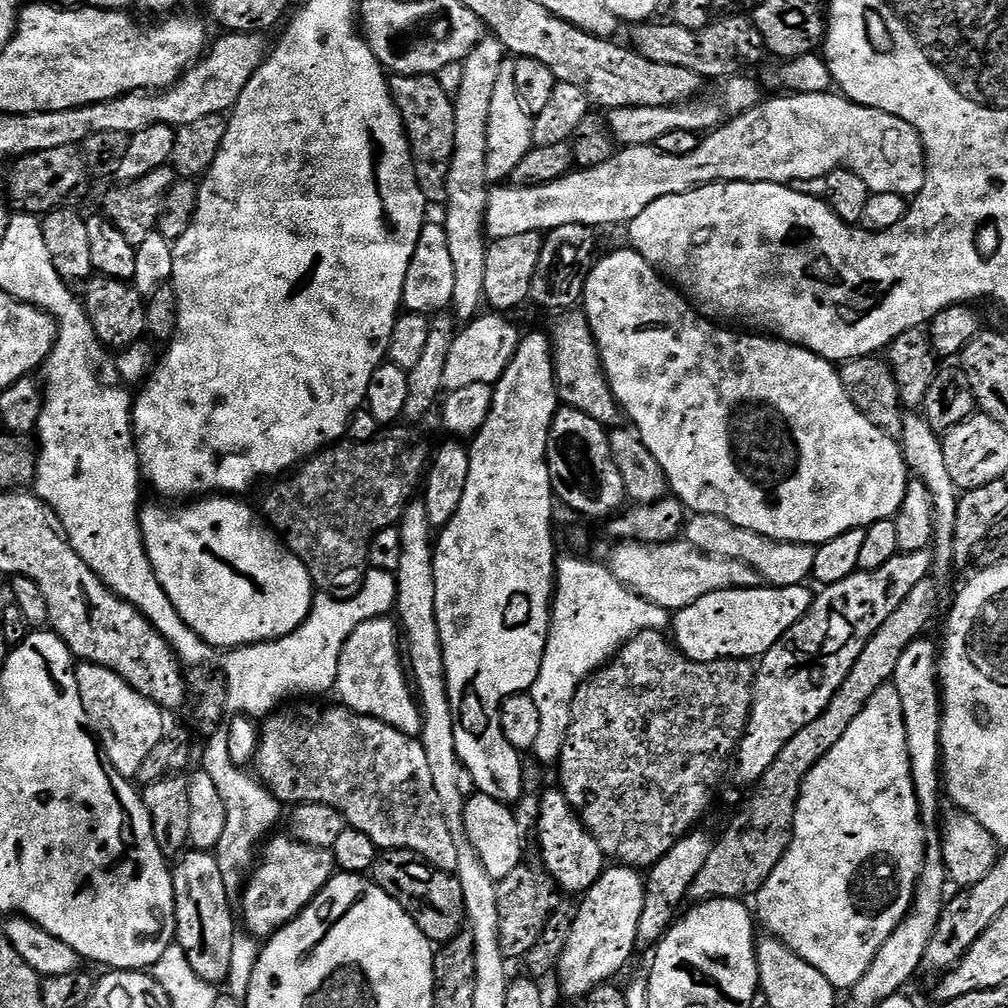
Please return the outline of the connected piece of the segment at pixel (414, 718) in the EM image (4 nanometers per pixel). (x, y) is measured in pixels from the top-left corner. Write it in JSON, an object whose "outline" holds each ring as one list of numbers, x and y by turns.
{"outline":[[395,619,362,622,362,626,358,626,344,644,338,662,335,691,340,692,344,699,341,700,343,707,361,712,363,716,372,716,407,736,419,737,420,705,410,687,405,665,404,668,400,665,400,658,402,662,402,640]]}

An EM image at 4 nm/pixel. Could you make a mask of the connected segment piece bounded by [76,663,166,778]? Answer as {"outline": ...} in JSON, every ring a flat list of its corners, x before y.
{"outline":[[81,663,76,669,76,677,78,694,82,694,82,706,86,706,88,723,94,729,106,759,114,766,114,770,118,770,118,774,129,778,139,777,142,762,146,762,150,750,154,750,154,746,158,746,158,742,166,735,165,713,154,702,150,702,150,698,142,698,142,694,131,688,121,676,114,674,114,670,97,664]]}

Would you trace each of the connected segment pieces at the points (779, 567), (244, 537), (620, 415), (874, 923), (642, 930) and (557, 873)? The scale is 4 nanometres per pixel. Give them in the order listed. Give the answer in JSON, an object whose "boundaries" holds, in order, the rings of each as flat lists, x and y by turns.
{"boundaries":[[[698,512,689,515,683,525,682,536,688,543,706,554,746,562,760,575,765,585,773,588,803,584,811,577,814,570,816,548,813,545,771,540,762,534,754,534,754,530,742,530,742,526,734,526,734,522,718,518,718,514]],[[212,494,207,498,197,499,195,502,188,502,185,508,163,508,160,504,152,504,143,509,140,513,140,533,144,535,144,549,150,558,150,566,162,586,166,590,166,598,174,602,178,614,186,622,186,626,192,629,204,639,204,643,213,649,235,650,243,648,245,644,261,644,267,640,280,640,289,636,298,626,304,624,304,620,310,614,314,599,314,585,306,566,294,553,284,545,283,539,273,532,271,527,248,504,243,504,243,499,233,498,228,494]],[[569,310,559,313,553,320,556,321,552,324,550,339,559,403,574,410,582,410,582,414,590,414,590,418,603,424,605,429,625,427,624,410,614,398,610,382,604,377,604,367,600,364,600,351,590,330,587,316,583,311]],[[889,682,880,687,874,694,874,698,870,698,870,702,858,714,858,718,854,718,854,722,850,722,850,730,846,730,846,734,842,734,842,739,834,745,834,750,830,750,830,754,826,754,826,758,822,758,822,762,818,762,818,766,814,766,814,770,810,770,810,774,805,778,794,814,794,834,790,846,786,850,782,862,778,862,778,866,774,866,774,874,770,874,770,878,766,878,766,882,754,897,754,903,756,903,754,912,759,923,761,920,772,931,769,933,775,939,806,962,810,962,810,966,814,966,814,970,826,974,826,978,837,990,851,990,862,978,862,974,866,974,866,970,870,970,870,962,874,962,874,958,878,954,878,950,882,950,886,938,890,938,890,934,894,934,894,930,912,910,912,902,916,898,916,889,924,869,926,851,924,831,926,831,926,825,920,819,920,807,910,774,910,754,906,748,906,726,902,718,902,702,898,702,898,690]],[[693,830,685,834,681,840,676,841,673,848,658,863,647,869,642,918,638,920,637,949,655,949,656,945,664,939,669,928,676,923,678,913,685,907,690,886,694,882,694,878,698,878,702,866,706,866,706,858,710,858,710,850,714,843,714,836,700,831]],[[552,786,539,793,540,821,536,824,536,840,540,843,543,867,561,893,587,894,606,870,606,857,602,846,584,828,579,816,568,805,568,799,559,787]]]}

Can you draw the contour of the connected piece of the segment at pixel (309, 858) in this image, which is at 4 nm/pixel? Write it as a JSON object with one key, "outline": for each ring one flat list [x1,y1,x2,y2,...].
{"outline":[[273,835,263,845,258,863,247,877,248,889,244,892,243,927,245,924,254,935,261,938,273,936,279,928,289,924,324,889,326,882,330,882,337,871,329,849,306,846,293,840,291,835,280,835]]}

